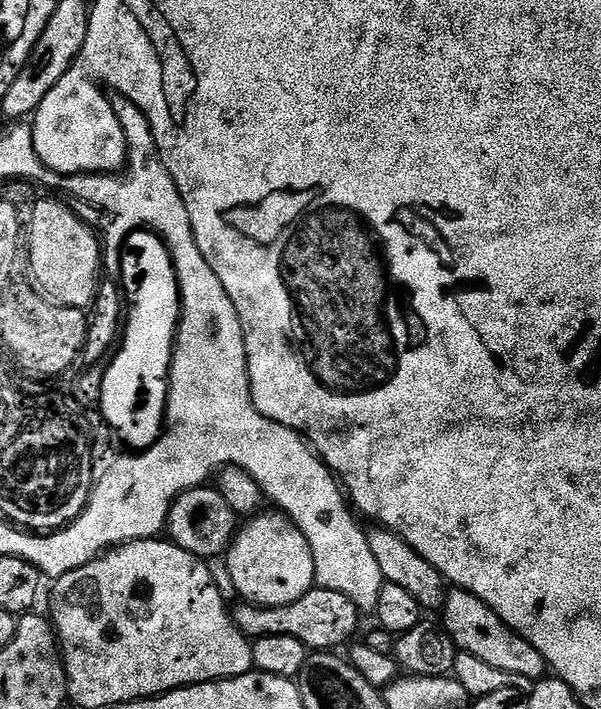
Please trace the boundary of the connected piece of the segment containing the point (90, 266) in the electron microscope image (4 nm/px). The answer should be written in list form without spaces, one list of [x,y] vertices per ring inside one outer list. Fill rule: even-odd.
[[[38,202],[26,230],[28,268],[37,289],[53,303],[64,307],[91,307],[96,297],[95,273],[100,263],[97,243],[89,235],[88,224],[60,202]]]

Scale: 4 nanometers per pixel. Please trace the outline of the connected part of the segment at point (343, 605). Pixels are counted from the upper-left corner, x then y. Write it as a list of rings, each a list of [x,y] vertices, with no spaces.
[[[313,586],[301,600],[290,602],[286,606],[263,609],[247,602],[237,603],[236,606],[236,626],[245,636],[255,638],[270,634],[286,634],[290,638],[301,640],[309,650],[336,650],[339,649],[339,644],[347,645],[353,639],[351,636],[355,634],[356,627],[362,619],[360,609],[354,606],[350,598],[346,598],[346,594],[338,594],[338,590],[319,586]]]

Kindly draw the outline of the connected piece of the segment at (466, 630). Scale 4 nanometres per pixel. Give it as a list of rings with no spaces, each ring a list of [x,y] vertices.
[[[453,587],[445,595],[442,615],[442,627],[450,634],[459,651],[474,654],[474,658],[482,658],[482,662],[498,666],[498,670],[523,676],[528,682],[535,682],[545,675],[544,655],[534,650],[534,646],[530,646],[530,642],[526,642],[526,638],[518,635],[506,622],[502,622],[502,618],[498,618],[498,614],[494,614],[494,610],[490,610],[490,606],[486,606],[486,602],[473,592]]]

